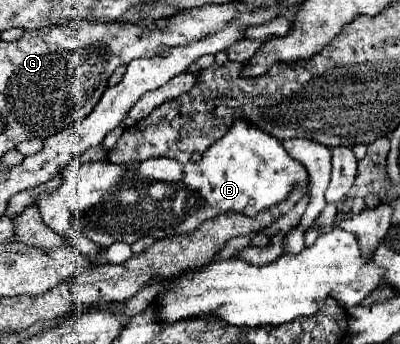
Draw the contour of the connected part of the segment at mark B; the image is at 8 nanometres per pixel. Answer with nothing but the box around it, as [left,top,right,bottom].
[37,121,309,249]

